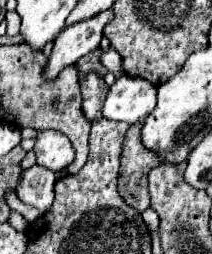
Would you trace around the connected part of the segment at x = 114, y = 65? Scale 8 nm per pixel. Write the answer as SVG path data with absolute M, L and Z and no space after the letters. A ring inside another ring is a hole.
M114 49L102 51L102 61L104 61L104 65L106 65L116 77L122 77L122 75L124 75L124 69L122 69L122 57L118 55L118 51L114 51Z

